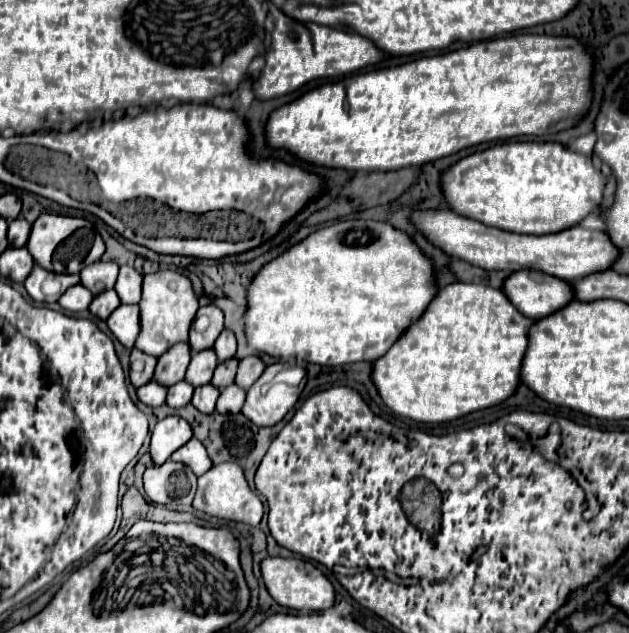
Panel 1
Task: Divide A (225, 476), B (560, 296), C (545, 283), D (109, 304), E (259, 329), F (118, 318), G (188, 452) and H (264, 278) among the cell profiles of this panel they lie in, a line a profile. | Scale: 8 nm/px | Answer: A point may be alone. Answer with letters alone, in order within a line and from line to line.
A
B C
D
E H
F
G

